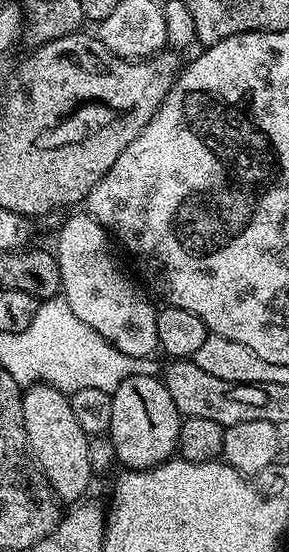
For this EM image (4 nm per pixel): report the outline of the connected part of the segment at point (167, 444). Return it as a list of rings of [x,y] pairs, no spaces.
[[[155,374],[129,376],[110,395],[112,422],[109,437],[115,445],[115,456],[124,467],[133,470],[149,470],[160,466],[176,453],[179,444],[181,416],[173,396]]]

